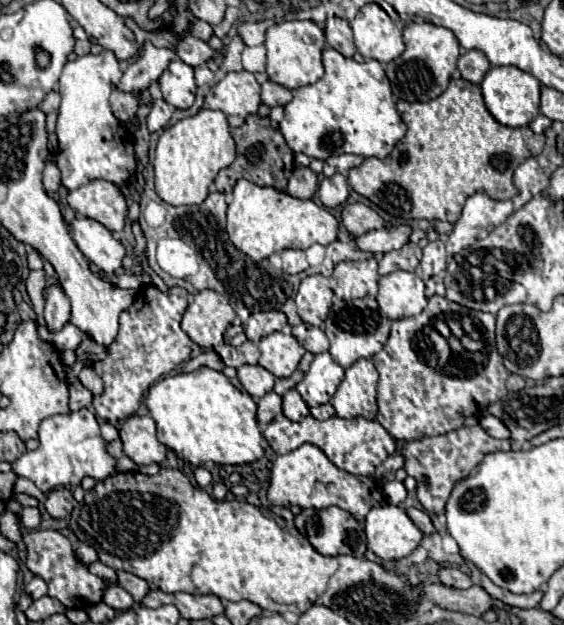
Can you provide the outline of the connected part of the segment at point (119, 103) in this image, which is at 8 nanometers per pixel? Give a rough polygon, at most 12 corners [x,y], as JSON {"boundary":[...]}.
{"boundary":[[112,90],[110,106],[122,124],[136,114],[140,94]]}

